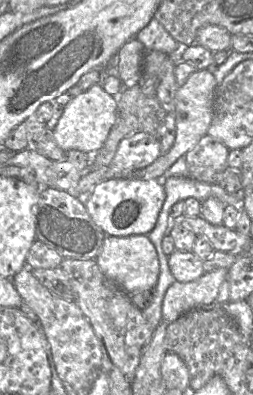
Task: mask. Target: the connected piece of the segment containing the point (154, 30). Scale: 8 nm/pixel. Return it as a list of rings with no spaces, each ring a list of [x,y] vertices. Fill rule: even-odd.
[[[154,18],[137,33],[136,39],[142,42],[146,51],[162,51],[169,54],[174,63],[181,61],[181,44]]]

